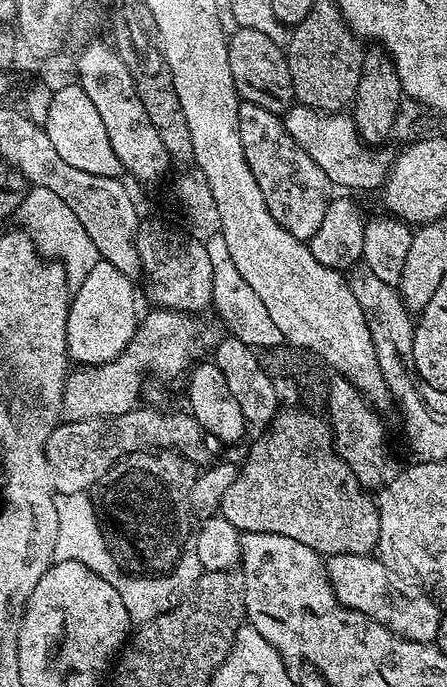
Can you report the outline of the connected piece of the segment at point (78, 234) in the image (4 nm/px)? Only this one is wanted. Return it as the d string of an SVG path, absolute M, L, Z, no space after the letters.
M32 186L24 196L18 213L19 220L19 227L27 232L41 256L51 258L64 267L67 287L75 290L82 286L101 258L94 242L90 242L90 234L86 234L82 222L78 222L78 217L74 215L74 210L70 210L70 206L66 206L66 202L62 202L54 190Z

